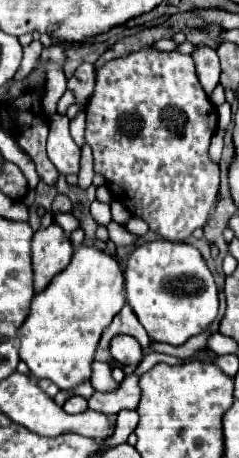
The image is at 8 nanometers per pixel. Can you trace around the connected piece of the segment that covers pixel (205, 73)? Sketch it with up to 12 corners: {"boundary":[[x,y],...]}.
{"boundary":[[209,47],[193,53],[201,87],[211,97],[221,75],[219,57]]}

